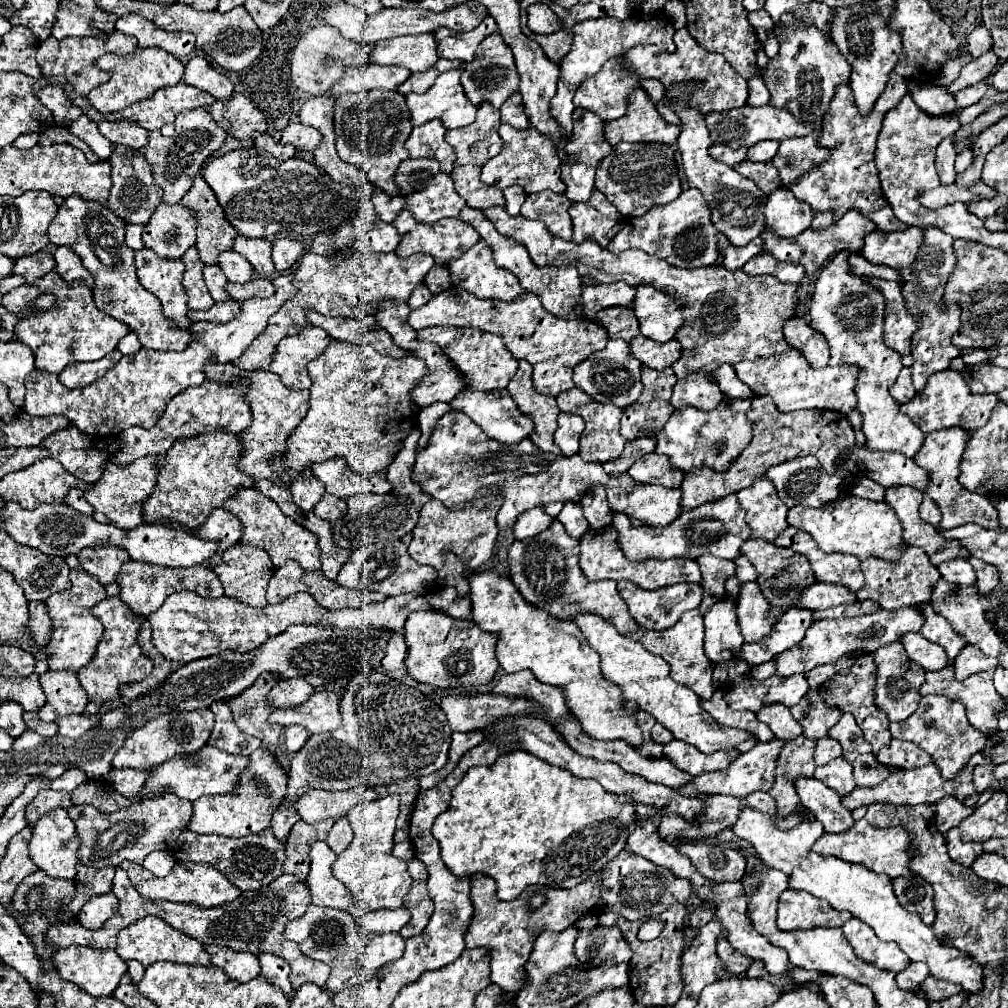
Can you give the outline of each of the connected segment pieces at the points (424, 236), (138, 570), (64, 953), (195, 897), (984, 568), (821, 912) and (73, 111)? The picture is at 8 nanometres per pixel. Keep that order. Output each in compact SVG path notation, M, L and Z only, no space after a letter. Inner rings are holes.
M403 210L393 226L397 228L397 232L401 234L401 242L397 244L397 250L395 254L401 256L401 258L407 258L411 254L417 254L417 252L427 252L435 258L435 264L445 264L453 258L459 258L465 250L469 250L477 240L479 240L479 234L477 230L473 230L467 222L459 220L459 218L447 218L447 220L441 220L441 222L435 222L435 224L421 224L421 222L415 222L415 218Z
M125 562L117 576L117 584L121 586L119 598L135 612L149 616L153 614L169 594L179 592L179 590L193 590L203 598L219 598L223 596L223 586L219 578L213 574L213 570L205 566L189 566L189 568L167 568L167 566L153 566L145 562Z
M89 946L61 948L55 952L53 962L63 980L77 984L81 990L85 990L93 996L111 996L113 990L117 988L121 976L127 972L127 964L121 958L117 958L115 950L93 950Z
M123 862L121 868L129 874L133 886L139 890L141 896L151 898L151 900L169 900L169 902L181 902L181 904L197 904L199 908L215 908L227 902L233 902L241 890L233 886L225 874L221 874L215 866L209 864L191 864L191 862L177 862L165 878L153 876L149 870L135 862Z
M969 558L969 564L971 564L971 566L975 568L975 572L977 572L977 582L975 582L975 586L977 586L979 594L983 594L983 596L991 594L991 592L995 590L995 586L999 584L999 572L997 572L991 564L981 562L979 558Z
M785 890L779 898L777 926L781 930L797 928L837 928L851 918L849 912L833 910L825 900L801 890Z
M45 86L43 90L37 90L37 98L43 106L47 106L53 112L55 122L59 126L69 126L81 116L81 110L73 106L73 102L65 96L65 92L59 86Z

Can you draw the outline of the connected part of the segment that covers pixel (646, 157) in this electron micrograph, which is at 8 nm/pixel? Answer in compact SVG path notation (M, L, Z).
M617 144L609 156L605 156L597 164L595 188L607 196L607 200L619 210L623 216L641 216L653 204L667 204L681 194L681 182L677 176L677 164L673 158L673 148L667 144Z

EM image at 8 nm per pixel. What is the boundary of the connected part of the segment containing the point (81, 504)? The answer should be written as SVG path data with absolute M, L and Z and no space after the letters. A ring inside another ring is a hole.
M79 488L69 490L69 496L65 496L65 504L71 506L71 508L75 508L77 512L81 512L81 514L85 514L85 516L93 516L93 508L91 508L89 502L83 498L83 490L79 490Z

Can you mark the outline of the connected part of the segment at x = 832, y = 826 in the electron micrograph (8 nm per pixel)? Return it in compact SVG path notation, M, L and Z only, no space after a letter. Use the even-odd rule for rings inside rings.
M797 778L795 782L801 804L825 826L827 832L839 834L853 826L851 810L841 806L841 796L815 778Z

